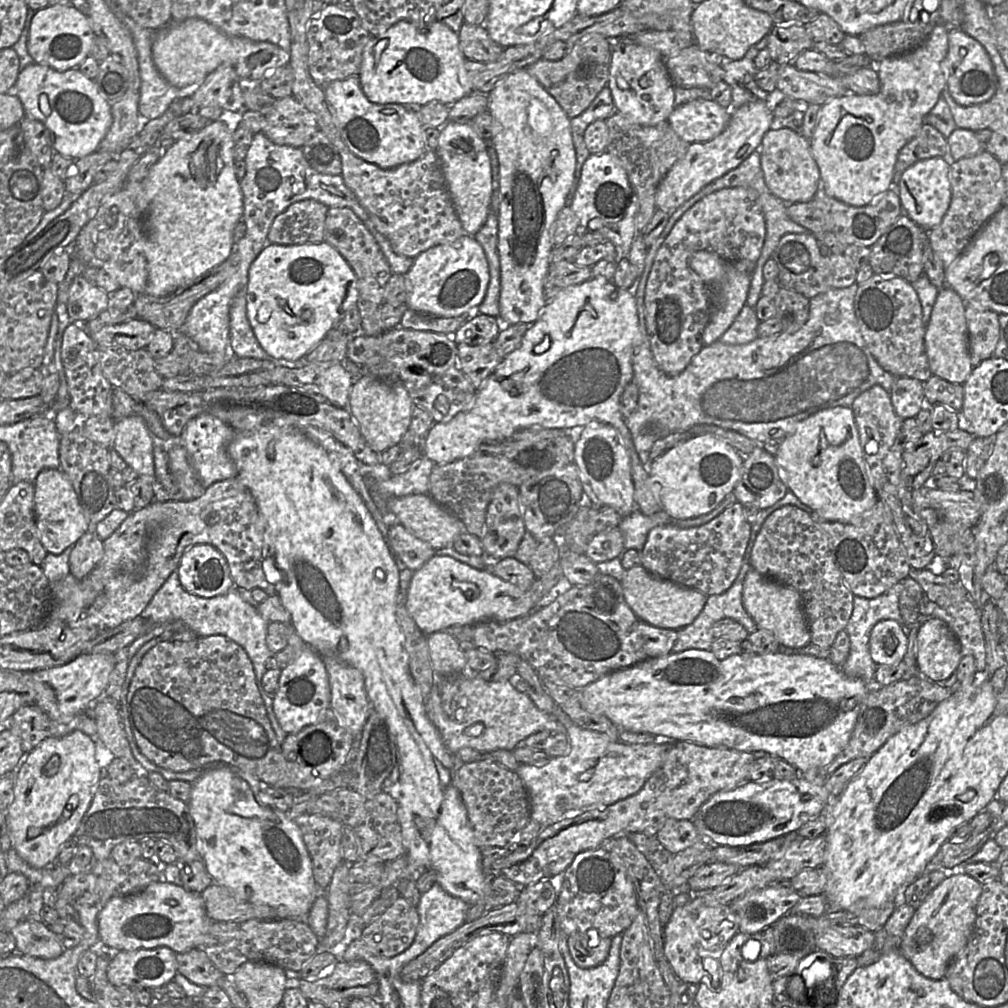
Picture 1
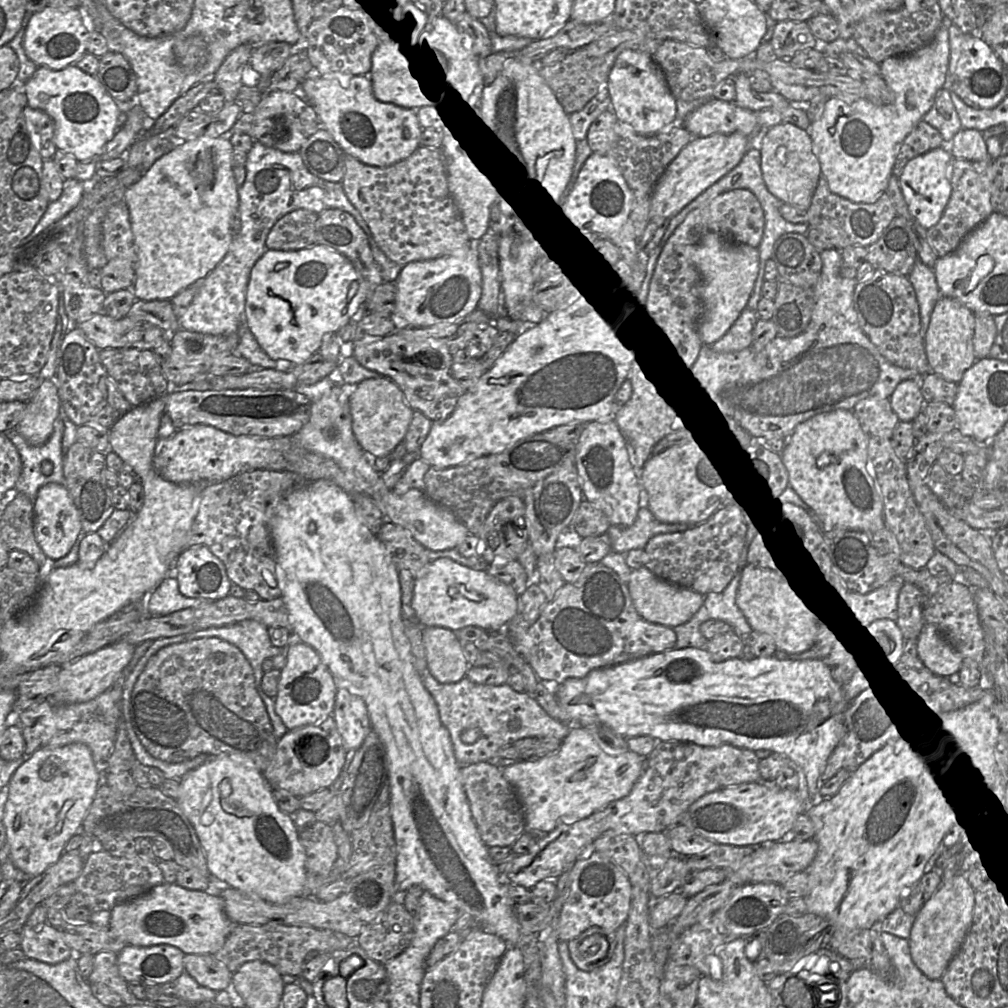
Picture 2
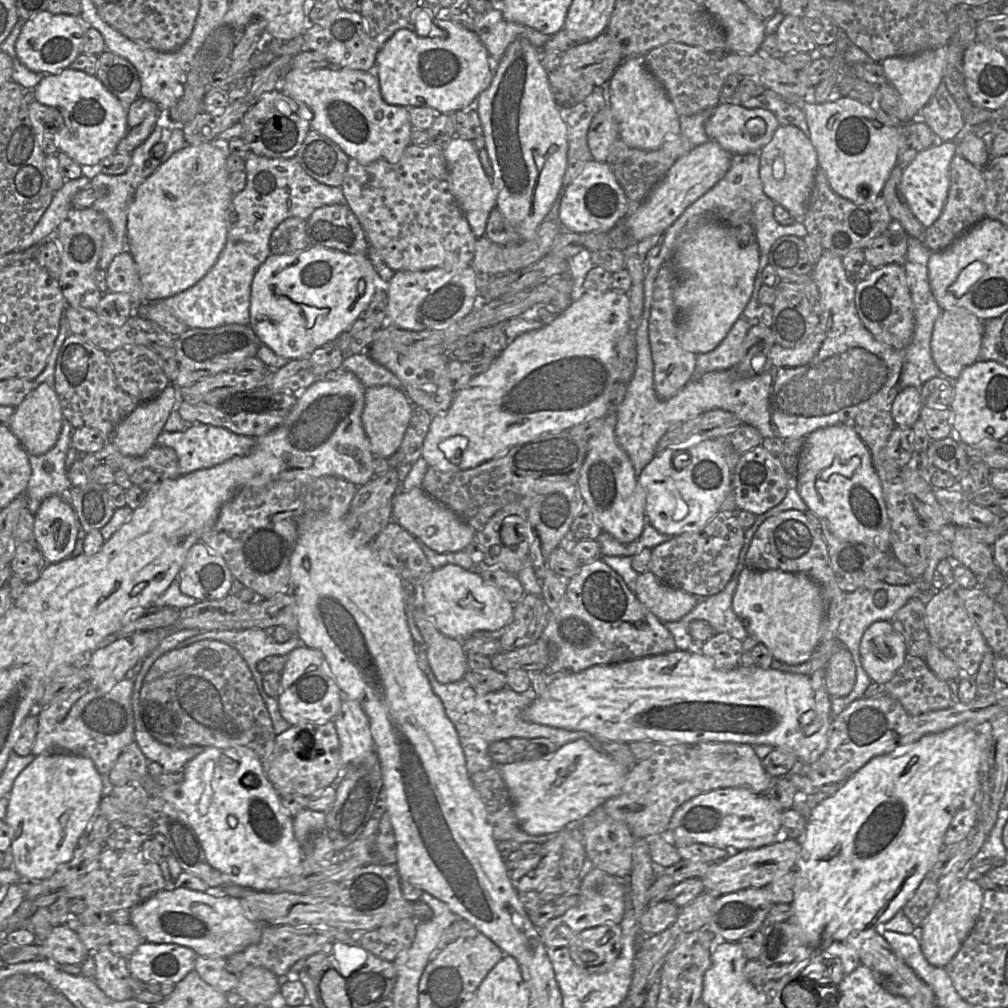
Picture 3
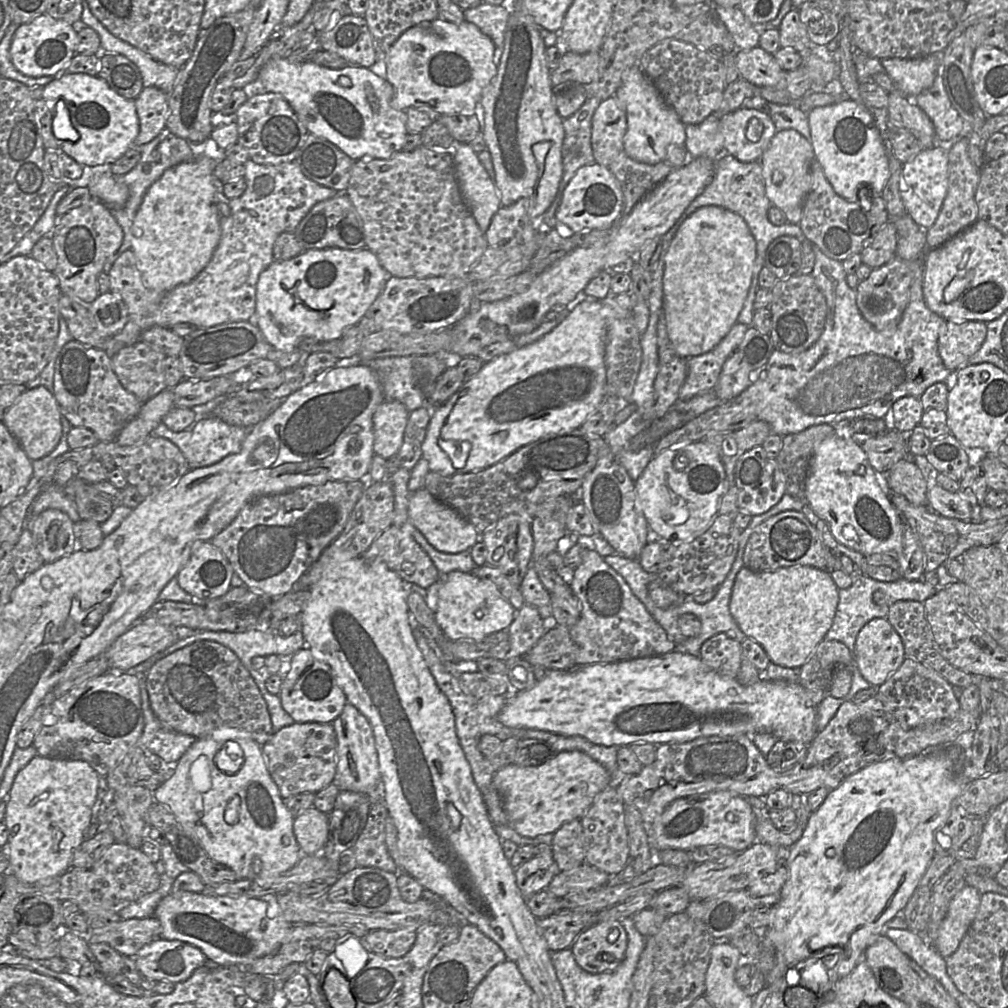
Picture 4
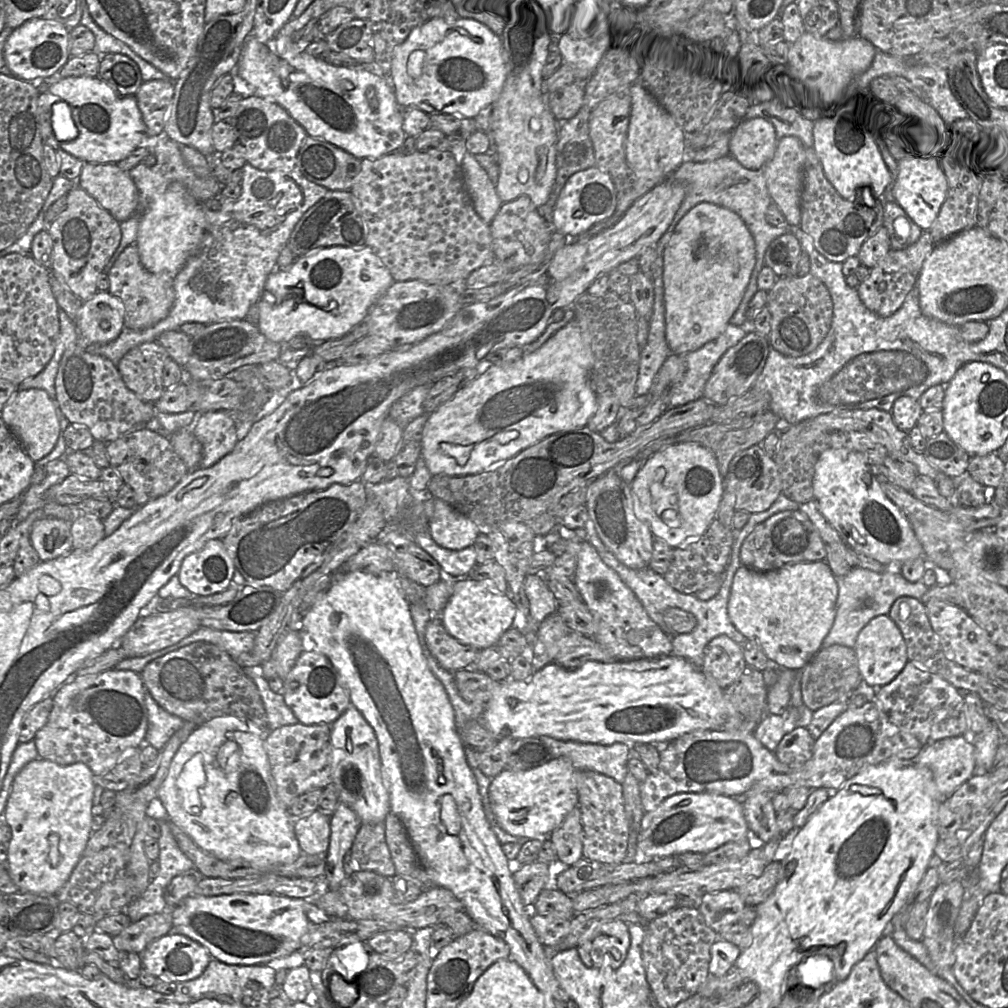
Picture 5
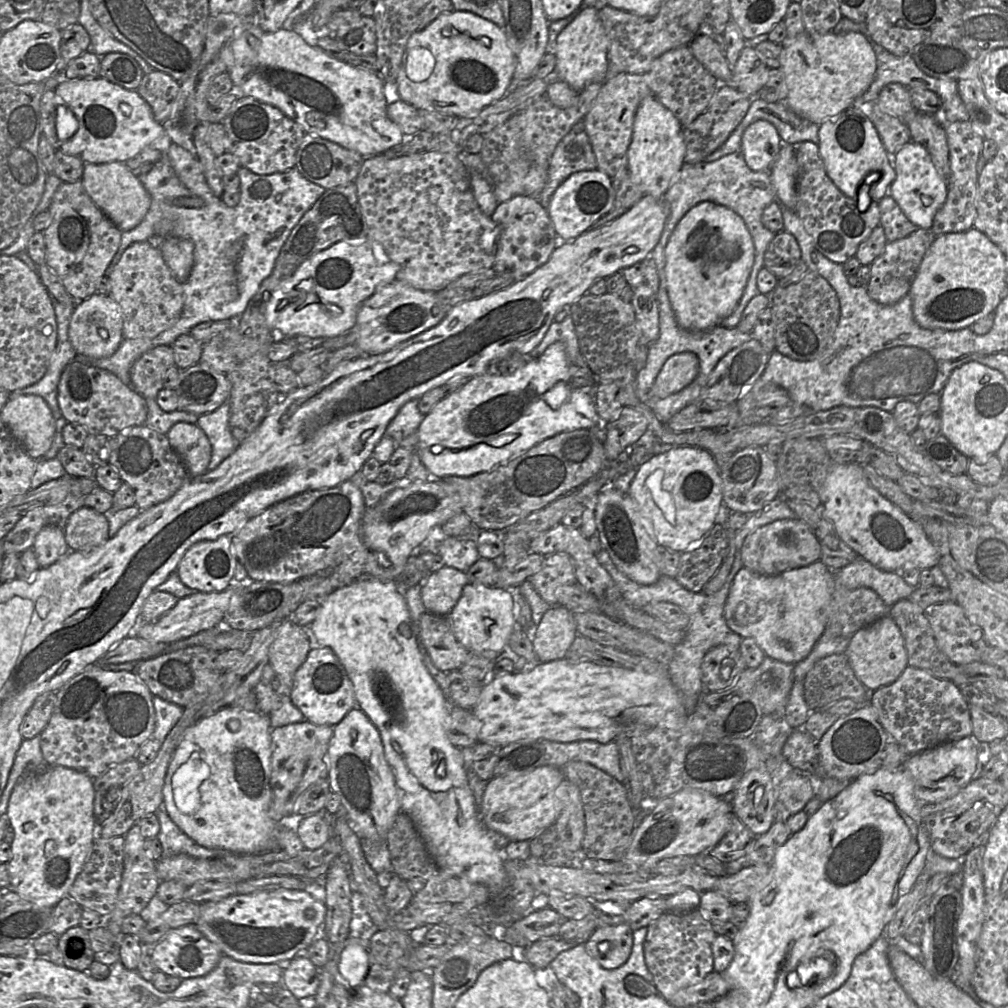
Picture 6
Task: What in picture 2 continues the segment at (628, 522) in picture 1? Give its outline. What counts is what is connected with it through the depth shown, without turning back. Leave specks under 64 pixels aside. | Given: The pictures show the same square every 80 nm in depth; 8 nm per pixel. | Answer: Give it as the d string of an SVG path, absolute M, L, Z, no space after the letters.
M640 507L635 522L628 527L611 525L606 531L613 552L626 554L632 549L644 549L648 541L661 533L683 532L696 525L664 523L657 520L647 507Z

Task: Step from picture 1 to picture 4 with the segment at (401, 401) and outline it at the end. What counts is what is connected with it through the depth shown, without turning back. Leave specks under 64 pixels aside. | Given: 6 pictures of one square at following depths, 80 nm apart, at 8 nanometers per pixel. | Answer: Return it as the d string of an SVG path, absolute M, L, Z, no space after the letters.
M384 400L373 415L375 455L385 460L396 456L403 443L404 431L410 412L393 400Z

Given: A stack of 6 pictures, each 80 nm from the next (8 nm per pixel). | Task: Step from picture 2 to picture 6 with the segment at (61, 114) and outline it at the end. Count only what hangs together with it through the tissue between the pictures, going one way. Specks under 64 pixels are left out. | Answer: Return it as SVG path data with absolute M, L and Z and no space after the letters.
M97 77L68 79L59 83L54 91L78 122L77 131L62 141L60 150L79 157L84 163L125 163L165 134L163 124L155 120L150 106L137 90L127 90Z

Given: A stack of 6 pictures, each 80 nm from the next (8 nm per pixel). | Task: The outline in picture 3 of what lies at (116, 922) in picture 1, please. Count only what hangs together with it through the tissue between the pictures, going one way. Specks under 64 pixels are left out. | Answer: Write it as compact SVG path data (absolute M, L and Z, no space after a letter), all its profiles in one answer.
M184 887L160 890L135 905L130 910L129 923L144 941L174 943L188 947L200 956L224 959L257 943L265 925L246 917L240 898L215 897Z

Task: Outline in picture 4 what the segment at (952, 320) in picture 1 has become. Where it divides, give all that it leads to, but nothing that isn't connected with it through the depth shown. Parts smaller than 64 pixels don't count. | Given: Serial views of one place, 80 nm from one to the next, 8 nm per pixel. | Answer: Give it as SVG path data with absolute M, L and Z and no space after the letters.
M983 321L946 322L938 340L938 352L947 369L957 371L982 346L987 334Z

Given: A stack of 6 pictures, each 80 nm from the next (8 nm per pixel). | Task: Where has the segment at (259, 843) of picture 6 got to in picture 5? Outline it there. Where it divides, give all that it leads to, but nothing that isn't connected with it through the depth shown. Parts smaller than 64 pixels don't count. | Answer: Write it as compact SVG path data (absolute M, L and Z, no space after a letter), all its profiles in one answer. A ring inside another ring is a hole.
M220 716L215 717L207 722L197 726L188 738L180 745L177 752L173 756L168 768L168 772L163 782L158 789L158 796L156 797L161 801L167 811L169 820L177 825L184 833L186 833L201 849L215 856L216 858L224 861L244 860L257 870L269 870L275 866L282 864L290 864L298 859L301 855L301 849L298 840L294 833L294 819L290 816L287 809L278 799L274 780L271 774L271 768L268 761L266 751L264 749L264 736L252 731L248 725L234 716ZM226 741L234 741L239 747L240 762L237 768L231 772L225 772L221 769L216 762L216 756L220 747Z

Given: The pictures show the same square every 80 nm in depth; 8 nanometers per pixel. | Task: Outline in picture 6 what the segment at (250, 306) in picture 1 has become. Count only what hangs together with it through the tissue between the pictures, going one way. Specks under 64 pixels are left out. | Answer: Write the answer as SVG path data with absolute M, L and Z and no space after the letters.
M370 240L361 245L340 241L315 253L302 262L289 277L282 278L270 293L265 305L265 320L269 328L279 336L305 336L310 339L330 338L351 331L360 305L371 297L378 288L396 280L400 266L391 261L385 253L375 256Z

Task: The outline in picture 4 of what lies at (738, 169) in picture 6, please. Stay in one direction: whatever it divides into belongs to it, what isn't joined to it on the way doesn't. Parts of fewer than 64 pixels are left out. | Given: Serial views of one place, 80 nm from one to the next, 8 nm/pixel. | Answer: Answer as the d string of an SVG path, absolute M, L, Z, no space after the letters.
M723 153L715 160L715 173L712 181L707 185L703 192L691 202L671 229L661 237L662 247L664 247L665 250L668 250L672 239L681 224L697 209L708 205L723 207L740 215L748 225L756 240L757 257L754 264L752 281L742 310L737 318L737 322L746 326L752 326L754 299L757 290L760 288L758 283L759 273L764 267L768 246L773 240L780 236L794 236L800 240L802 247L803 240L807 237L804 235L799 224L787 222L782 226L776 226L769 220L768 211L772 204L766 195L761 161L741 162L731 154Z

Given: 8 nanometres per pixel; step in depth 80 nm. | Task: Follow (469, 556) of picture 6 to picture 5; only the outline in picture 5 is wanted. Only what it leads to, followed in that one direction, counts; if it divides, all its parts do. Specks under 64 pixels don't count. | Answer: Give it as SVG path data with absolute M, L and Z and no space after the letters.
M427 529L414 531L413 539L438 562L446 577L467 577L477 564L473 546L461 550L443 548L432 539Z

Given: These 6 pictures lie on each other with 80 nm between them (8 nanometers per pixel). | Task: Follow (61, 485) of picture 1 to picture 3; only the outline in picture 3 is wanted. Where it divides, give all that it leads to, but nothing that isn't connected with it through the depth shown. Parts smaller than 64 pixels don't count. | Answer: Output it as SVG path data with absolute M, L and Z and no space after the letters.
M58 496L44 499L34 515L36 546L48 564L68 558L74 550L78 527L73 507Z

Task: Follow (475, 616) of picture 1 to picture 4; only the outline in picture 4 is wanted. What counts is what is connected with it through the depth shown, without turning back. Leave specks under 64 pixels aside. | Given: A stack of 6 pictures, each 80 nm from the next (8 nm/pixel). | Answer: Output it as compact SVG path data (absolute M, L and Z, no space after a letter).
M452 571L442 576L437 591L434 619L449 640L472 639L482 642L487 635L507 629L513 622L516 609L491 581L461 571Z

